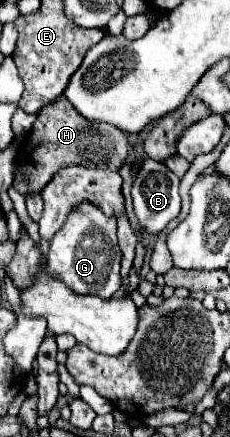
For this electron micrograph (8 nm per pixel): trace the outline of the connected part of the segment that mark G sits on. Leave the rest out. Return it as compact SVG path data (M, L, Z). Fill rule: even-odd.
M83 201L81 205L77 205L77 209L73 209L65 225L57 231L57 235L51 241L51 249L47 253L49 273L51 275L55 273L55 277L61 279L75 293L81 293L81 295L93 293L103 299L111 299L111 295L121 287L121 275L119 275L121 251L117 249L115 231L117 231L115 219L105 217L101 209L97 209L89 201ZM81 235L85 237L79 245Z

